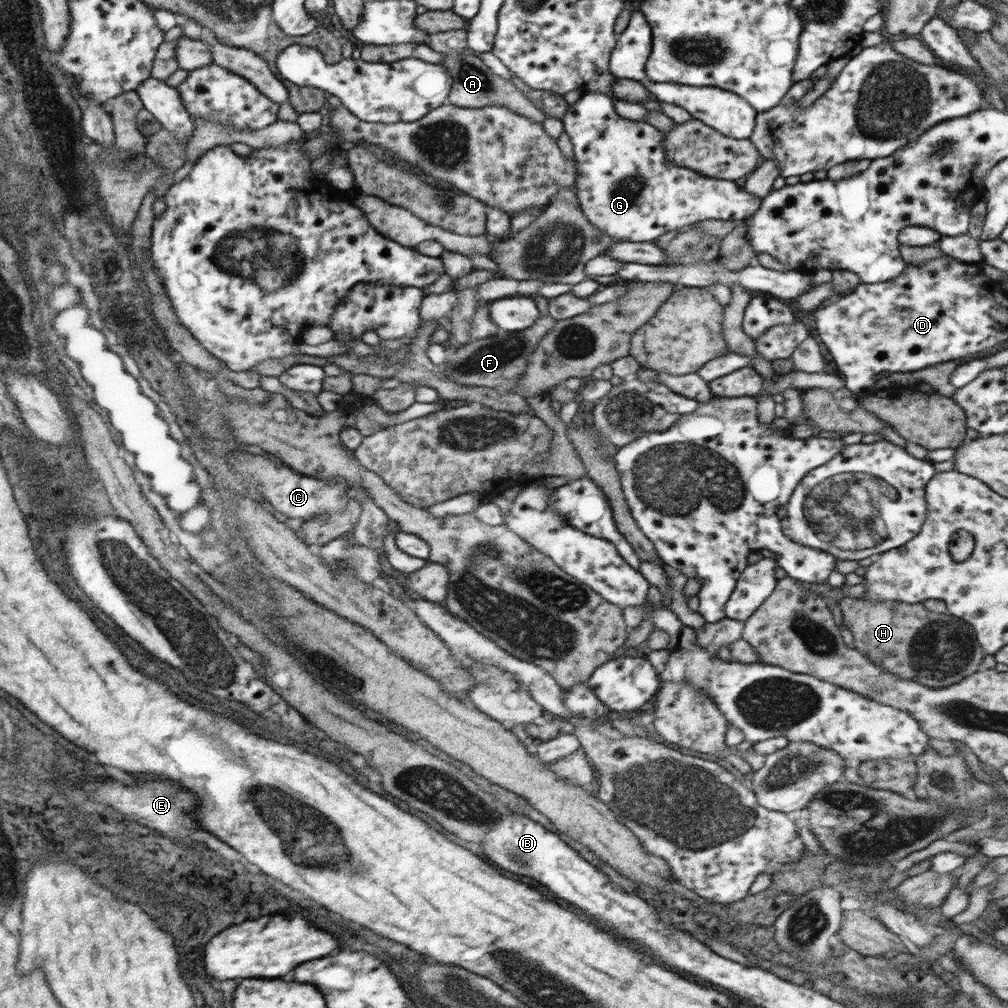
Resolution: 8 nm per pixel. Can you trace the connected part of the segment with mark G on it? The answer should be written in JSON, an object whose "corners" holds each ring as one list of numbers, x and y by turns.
{"corners":[[588,92,569,105,562,118,563,129,570,136,578,169,576,192,582,213,595,228,618,241,647,242,678,229,687,229,708,219,739,222,752,217,760,207,760,198,739,188,734,181,702,176,690,168,672,164,667,159,663,132,646,121,628,120,616,114,610,95]]}

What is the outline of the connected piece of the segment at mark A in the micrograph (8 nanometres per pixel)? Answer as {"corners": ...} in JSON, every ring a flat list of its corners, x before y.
{"corners":[[451,50,441,62,447,73,452,77,452,90,447,96,450,104,462,108,482,108,487,106,505,106,520,116,543,123,546,116,520,89,508,79,496,75,478,56,466,54,465,50]]}

